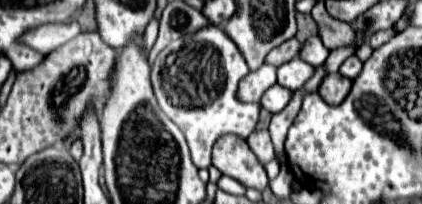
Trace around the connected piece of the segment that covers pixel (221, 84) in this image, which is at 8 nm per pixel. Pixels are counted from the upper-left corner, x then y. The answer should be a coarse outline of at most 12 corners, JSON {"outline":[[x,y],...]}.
{"outline":[[220,27],[172,41],[152,65],[160,109],[198,169],[222,135],[246,139],[260,103]]}

